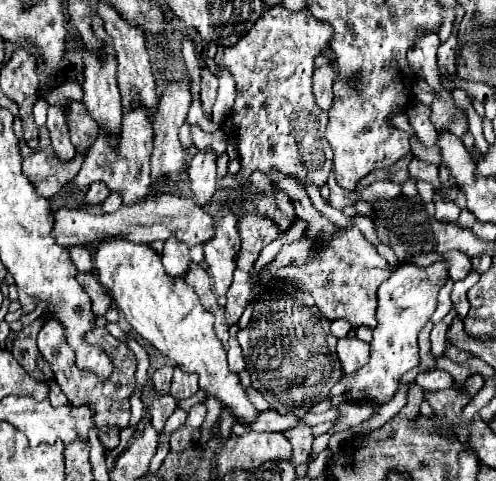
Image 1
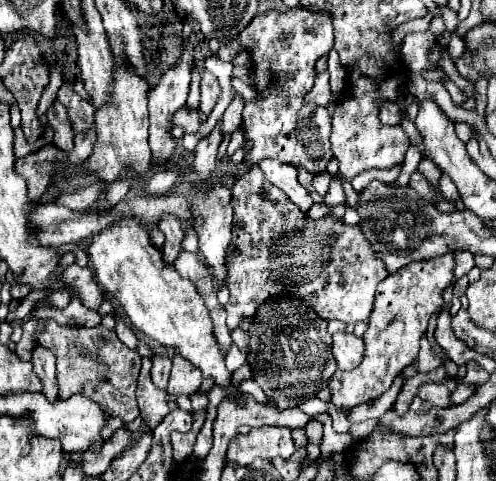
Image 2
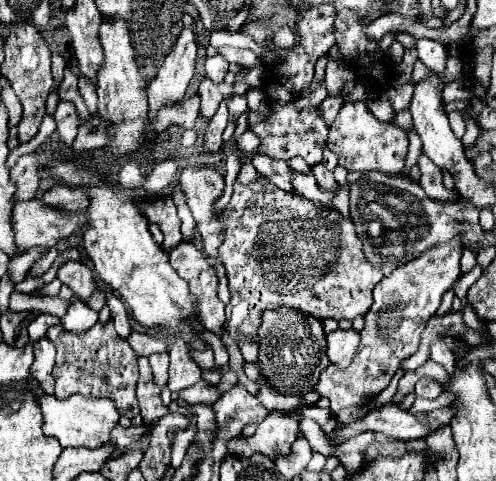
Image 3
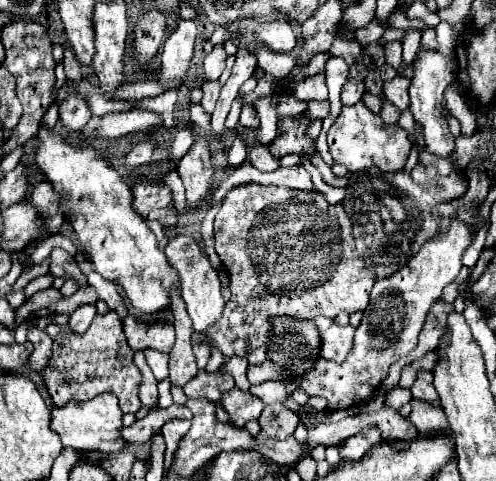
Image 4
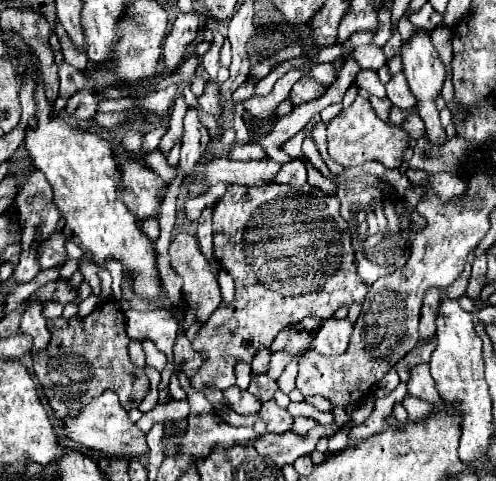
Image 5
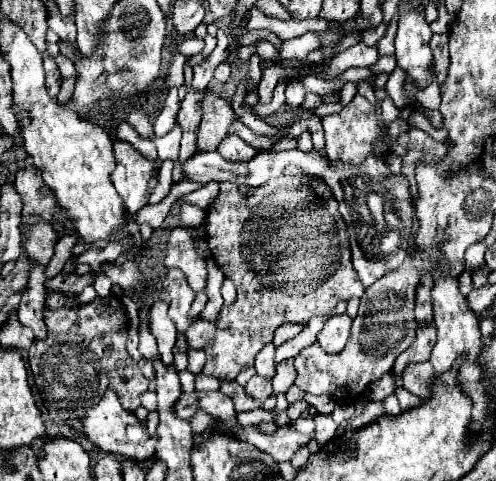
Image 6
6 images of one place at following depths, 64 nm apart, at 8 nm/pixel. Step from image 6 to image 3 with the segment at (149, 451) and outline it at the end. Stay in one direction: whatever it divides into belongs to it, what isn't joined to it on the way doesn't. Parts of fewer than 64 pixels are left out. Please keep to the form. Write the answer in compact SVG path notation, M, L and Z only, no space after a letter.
M34 394L36 402L42 410L42 432L46 436L52 436L60 440L62 448L100 448L110 440L110 430L118 424L120 414L116 412L116 406L112 400L104 398L84 398L80 394L74 394L66 400L58 400L48 394Z

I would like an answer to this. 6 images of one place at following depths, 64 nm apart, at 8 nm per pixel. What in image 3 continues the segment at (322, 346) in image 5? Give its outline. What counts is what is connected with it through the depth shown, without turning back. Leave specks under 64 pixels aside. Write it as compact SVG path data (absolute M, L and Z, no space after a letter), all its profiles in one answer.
M334 330L328 334L328 358L342 368L350 366L360 346L360 334L354 330Z

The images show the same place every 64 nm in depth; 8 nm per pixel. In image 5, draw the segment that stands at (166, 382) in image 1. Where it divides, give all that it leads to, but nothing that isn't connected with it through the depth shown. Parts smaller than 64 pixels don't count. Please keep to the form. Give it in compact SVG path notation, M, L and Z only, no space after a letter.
M144 340L142 342L142 348L146 352L146 364L152 366L152 368L156 368L158 372L162 372L164 366L166 366L166 362L168 362L168 358L150 340Z

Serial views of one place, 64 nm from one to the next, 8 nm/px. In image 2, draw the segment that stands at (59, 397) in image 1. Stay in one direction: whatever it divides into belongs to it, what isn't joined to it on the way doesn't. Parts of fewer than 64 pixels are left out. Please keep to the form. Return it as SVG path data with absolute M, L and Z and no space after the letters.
M36 348L36 352L32 354L32 364L34 364L34 372L38 374L38 378L44 384L44 396L50 402L58 402L58 382L56 382L56 358L52 358L52 354L46 348Z

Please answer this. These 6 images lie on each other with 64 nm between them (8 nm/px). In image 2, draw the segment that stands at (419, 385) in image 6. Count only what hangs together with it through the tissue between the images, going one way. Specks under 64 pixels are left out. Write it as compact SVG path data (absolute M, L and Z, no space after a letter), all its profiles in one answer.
M422 384L418 396L422 400L428 400L434 408L452 408L454 402L450 400L452 390L444 384Z

